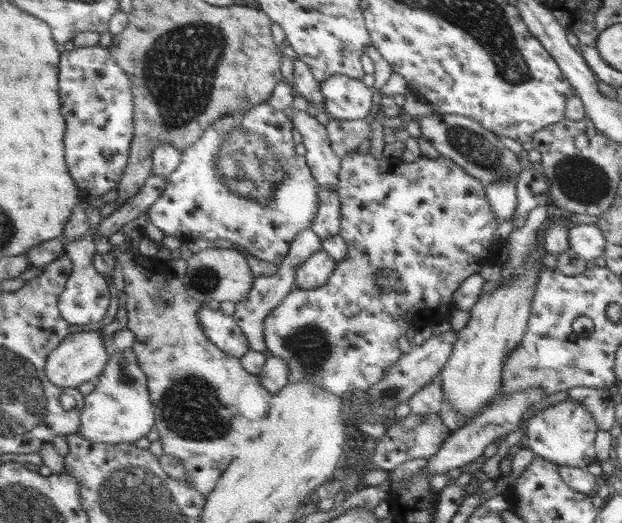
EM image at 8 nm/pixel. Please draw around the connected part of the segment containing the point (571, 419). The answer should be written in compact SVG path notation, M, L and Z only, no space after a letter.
M573 398L551 404L549 408L539 408L535 414L529 416L525 424L527 448L531 448L535 456L541 456L559 466L581 468L581 470L585 470L593 462L599 462L593 452L593 440L597 432L599 432L599 426L593 418L593 412Z

